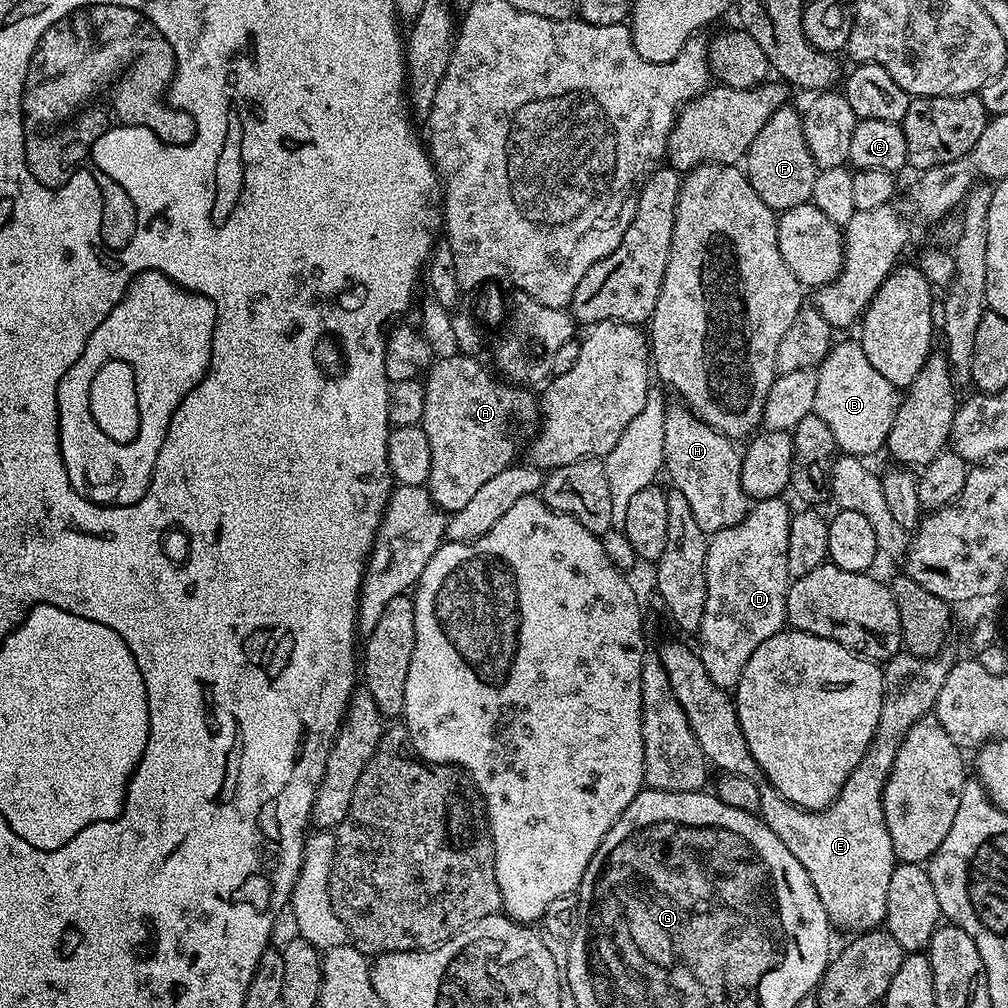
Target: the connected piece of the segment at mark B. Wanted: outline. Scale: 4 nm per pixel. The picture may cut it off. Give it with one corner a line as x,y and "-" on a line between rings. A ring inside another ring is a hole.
855,339
833,343
818,366
813,413
830,426
837,449
843,455
869,458
879,448
881,451
887,445
890,426
894,426
894,414
901,399
897,388
870,366
866,350
862,350

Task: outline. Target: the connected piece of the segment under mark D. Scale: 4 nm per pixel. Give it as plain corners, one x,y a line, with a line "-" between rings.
787,499
758,500
749,507
746,518
726,530
711,533
706,554
706,606
702,614
702,626
698,633
700,648
698,655
704,663
706,674
717,686
725,690
735,689
740,681
746,662
750,662
750,654
766,642
766,638
774,638
774,634
785,631
788,611
786,598
790,577
786,566
786,554
790,546
790,524
794,515
788,509

